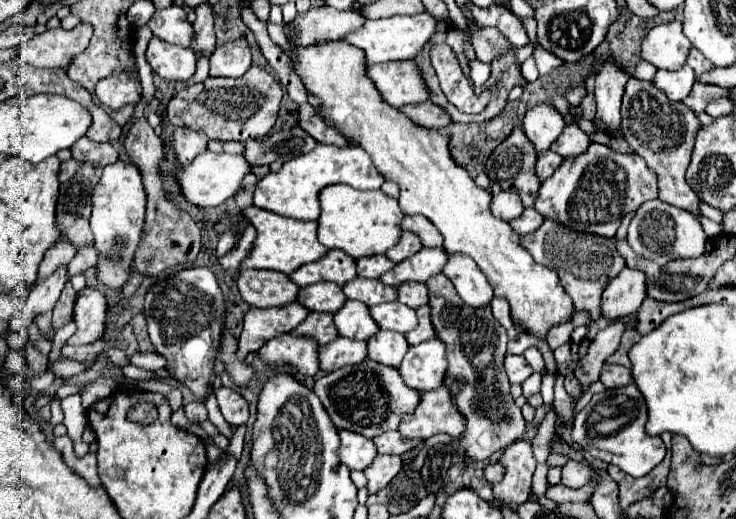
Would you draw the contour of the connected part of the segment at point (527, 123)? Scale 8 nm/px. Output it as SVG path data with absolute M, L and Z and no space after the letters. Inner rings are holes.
M537 104L535 108L527 110L523 116L523 132L531 140L537 152L549 150L549 146L557 140L559 132L565 128L563 116L549 104Z

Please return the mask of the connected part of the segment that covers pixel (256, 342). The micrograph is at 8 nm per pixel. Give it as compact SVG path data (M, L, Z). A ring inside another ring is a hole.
M297 302L279 308L249 308L243 318L243 332L239 338L239 358L245 358L249 352L257 352L265 342L277 334L287 334L295 330L305 318L307 308Z

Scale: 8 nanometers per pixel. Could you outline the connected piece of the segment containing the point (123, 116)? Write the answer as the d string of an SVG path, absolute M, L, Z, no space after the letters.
M127 104L127 106L123 106L123 108L119 108L119 110L107 110L107 114L115 120L115 122L119 122L119 124L125 124L129 118L131 118L131 114L133 114L133 108L135 108L135 104Z

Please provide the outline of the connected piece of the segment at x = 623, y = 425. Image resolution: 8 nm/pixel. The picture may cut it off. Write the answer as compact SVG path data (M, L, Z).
M627 384L623 388L593 394L591 402L581 412L575 414L571 438L575 444L579 444L597 460L603 460L605 464L615 464L625 474L639 478L649 474L665 458L663 440L659 436L647 436L645 422L647 422L645 400L633 384Z

